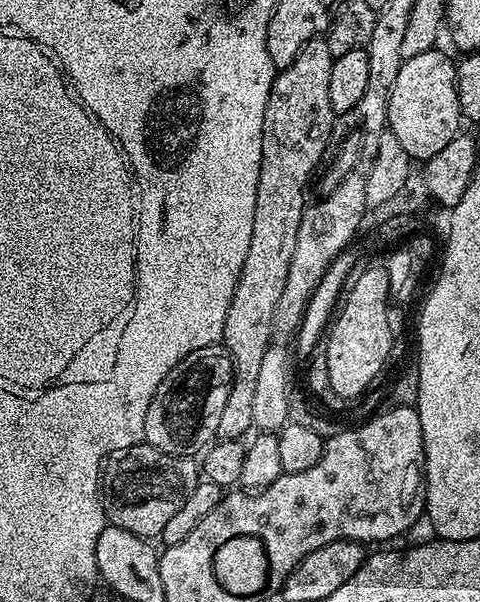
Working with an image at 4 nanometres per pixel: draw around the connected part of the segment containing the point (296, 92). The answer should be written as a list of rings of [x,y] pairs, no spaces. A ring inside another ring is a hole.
[[[328,38],[312,39],[307,41],[307,45],[303,45],[303,49],[299,49],[295,61],[291,61],[287,69],[277,71],[273,77],[271,93],[267,97],[267,109],[263,113],[263,153],[255,197],[255,225],[251,225],[251,245],[239,273],[239,285],[235,285],[231,309],[227,309],[227,321],[223,321],[221,343],[229,350],[233,362],[233,384],[227,402],[223,405],[223,413],[219,416],[217,439],[244,440],[255,427],[252,418],[259,368],[262,366],[263,355],[271,348],[275,339],[273,318],[279,305],[279,297],[283,293],[283,285],[287,281],[287,272],[291,269],[295,241],[299,241],[299,221],[303,221],[311,176],[316,171],[333,132],[335,116],[331,109],[330,82],[334,60]]]

